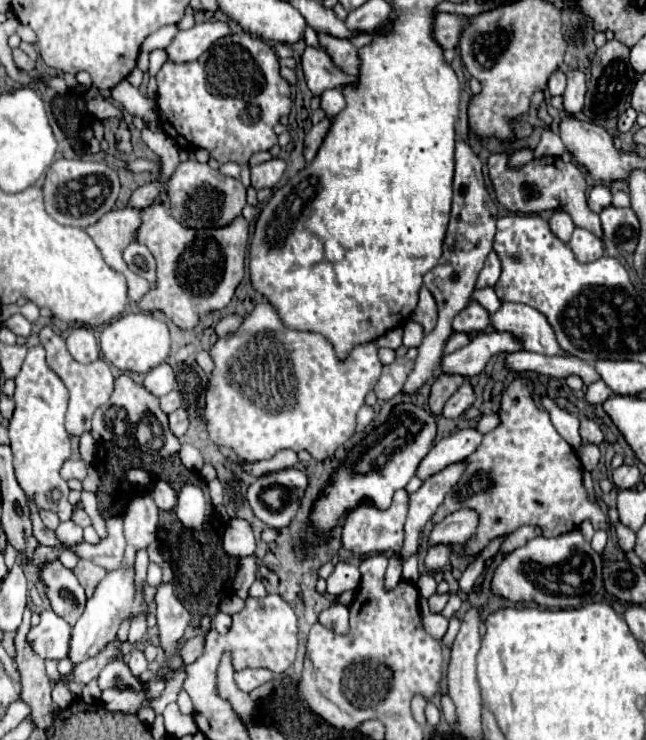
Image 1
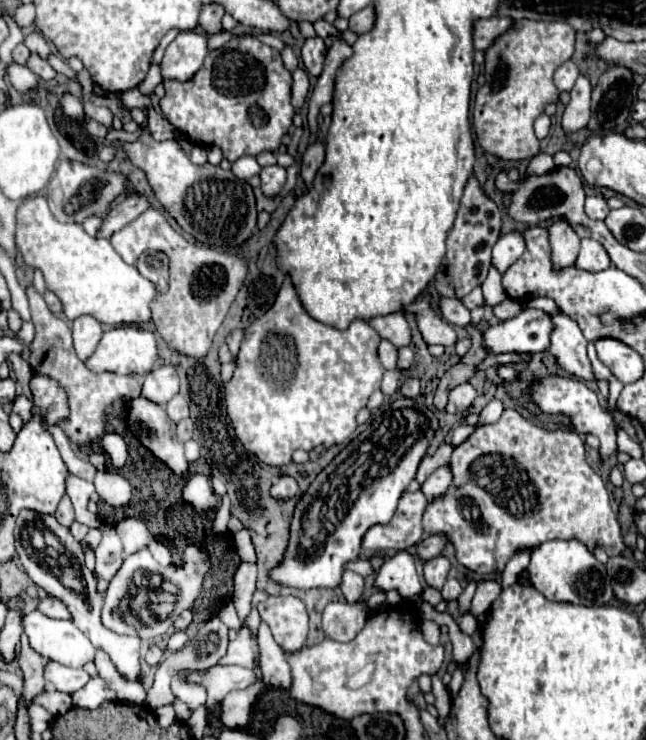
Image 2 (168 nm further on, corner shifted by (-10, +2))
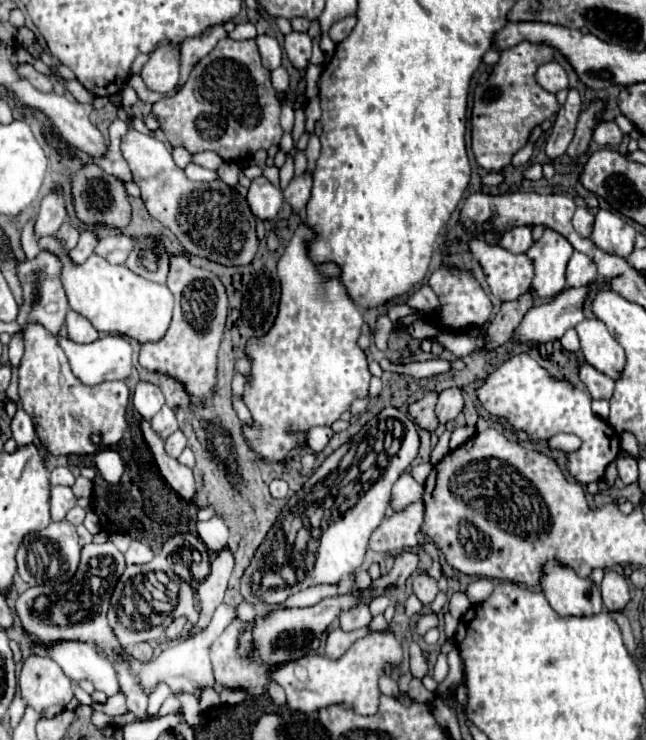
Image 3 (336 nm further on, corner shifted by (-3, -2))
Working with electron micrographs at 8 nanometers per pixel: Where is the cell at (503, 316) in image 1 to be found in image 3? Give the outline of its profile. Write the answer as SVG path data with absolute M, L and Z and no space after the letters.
M584 363L580 367L580 379L582 383L588 387L590 395L594 399L610 399L612 391L614 391L614 379L610 379L608 375L596 371L592 365Z

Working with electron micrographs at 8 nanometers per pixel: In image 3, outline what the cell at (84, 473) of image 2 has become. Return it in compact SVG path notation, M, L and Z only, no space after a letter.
M78 477L76 483L72 485L72 491L74 495L80 499L80 497L90 497L92 493L92 481L90 479L84 479L84 477Z

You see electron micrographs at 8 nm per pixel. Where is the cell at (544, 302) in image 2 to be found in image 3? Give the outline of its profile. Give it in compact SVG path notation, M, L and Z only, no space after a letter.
M584 319L576 325L576 331L584 359L608 377L618 379L626 365L626 355L618 341L608 333L606 325L600 319Z

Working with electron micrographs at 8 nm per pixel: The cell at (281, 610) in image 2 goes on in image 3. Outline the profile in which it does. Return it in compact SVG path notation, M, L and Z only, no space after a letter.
M314 585L314 587L308 587L300 593L294 593L282 605L266 605L266 611L272 611L276 607L310 607L310 605L318 603L322 597L334 595L336 591L338 591L338 585Z

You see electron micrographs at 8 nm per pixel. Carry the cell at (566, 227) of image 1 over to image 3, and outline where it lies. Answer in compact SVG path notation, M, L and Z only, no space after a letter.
M546 229L542 239L528 249L526 255L534 261L534 297L554 297L566 287L564 271L572 253L574 249L566 237L554 229Z

